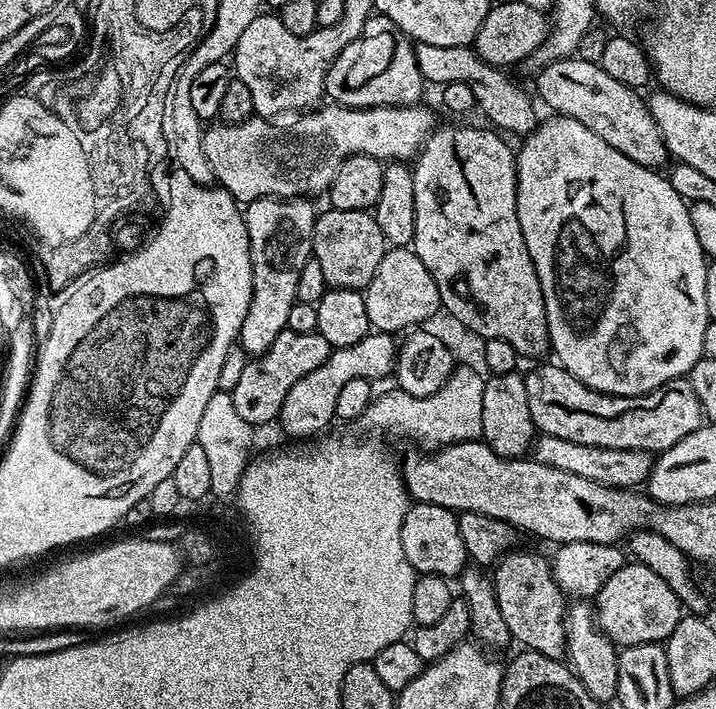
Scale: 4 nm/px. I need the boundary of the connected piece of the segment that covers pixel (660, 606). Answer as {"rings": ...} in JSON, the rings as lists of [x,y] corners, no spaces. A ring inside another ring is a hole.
{"rings":[[[625,562],[618,574],[613,574],[594,597],[594,615],[600,629],[611,638],[613,644],[629,648],[667,641],[682,617],[682,605],[674,590],[670,590],[670,586],[666,586],[666,582],[662,582],[650,566]]]}

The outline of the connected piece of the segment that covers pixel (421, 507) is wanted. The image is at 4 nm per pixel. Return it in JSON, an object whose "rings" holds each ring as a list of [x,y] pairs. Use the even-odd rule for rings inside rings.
{"rings":[[[409,503],[406,514],[402,518],[400,527],[400,541],[402,542],[402,554],[406,554],[406,562],[422,576],[446,576],[459,577],[469,563],[466,554],[466,546],[462,546],[462,533],[458,530],[459,517],[449,508],[434,506],[433,504]]]}

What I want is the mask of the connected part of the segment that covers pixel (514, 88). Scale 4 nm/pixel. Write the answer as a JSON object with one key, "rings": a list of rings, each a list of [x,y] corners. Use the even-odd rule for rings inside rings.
{"rings":[[[416,44],[416,58],[418,70],[422,78],[429,85],[443,86],[452,80],[466,82],[470,90],[474,90],[474,98],[479,111],[484,111],[484,116],[493,129],[501,133],[520,132],[527,134],[536,127],[538,115],[532,109],[533,97],[523,92],[507,75],[505,69],[494,64],[487,64],[477,53],[475,47],[463,44],[462,46],[430,46],[429,44]]]}

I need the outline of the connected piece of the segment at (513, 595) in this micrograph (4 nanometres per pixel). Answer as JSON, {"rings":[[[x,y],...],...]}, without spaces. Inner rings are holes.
{"rings":[[[513,550],[501,557],[490,579],[503,621],[509,627],[511,639],[530,652],[541,652],[563,661],[566,656],[566,597],[554,582],[551,563],[536,552]]]}

